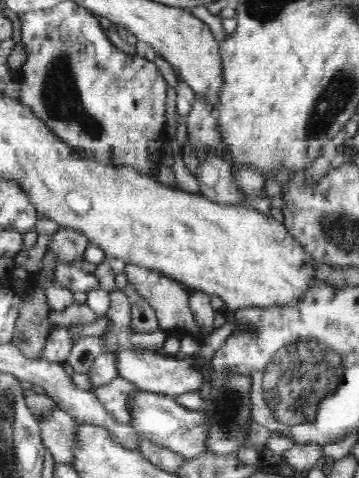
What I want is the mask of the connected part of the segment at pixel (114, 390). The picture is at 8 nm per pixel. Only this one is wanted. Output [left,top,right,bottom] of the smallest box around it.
[93,376,135,424]

